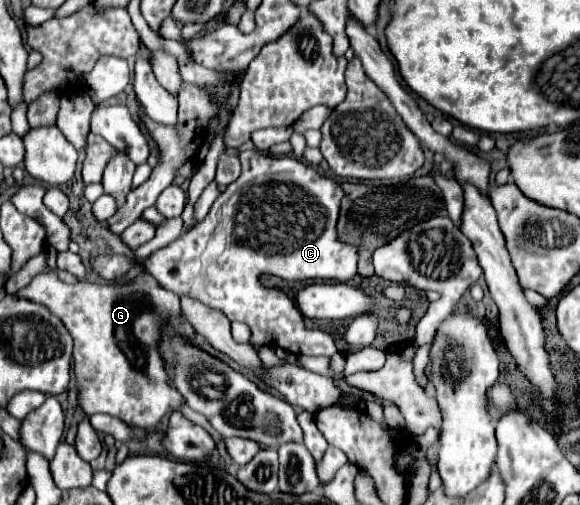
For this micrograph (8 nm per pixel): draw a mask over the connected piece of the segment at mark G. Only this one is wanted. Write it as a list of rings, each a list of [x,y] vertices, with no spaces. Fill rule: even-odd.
[[[50,270],[34,276],[26,288],[16,292],[16,298],[46,306],[72,334],[78,400],[88,416],[106,412],[126,424],[150,428],[182,404],[182,396],[170,386],[156,350],[160,322],[180,314],[180,300],[154,282],[150,274],[144,272],[128,284],[80,282],[70,286]]]

